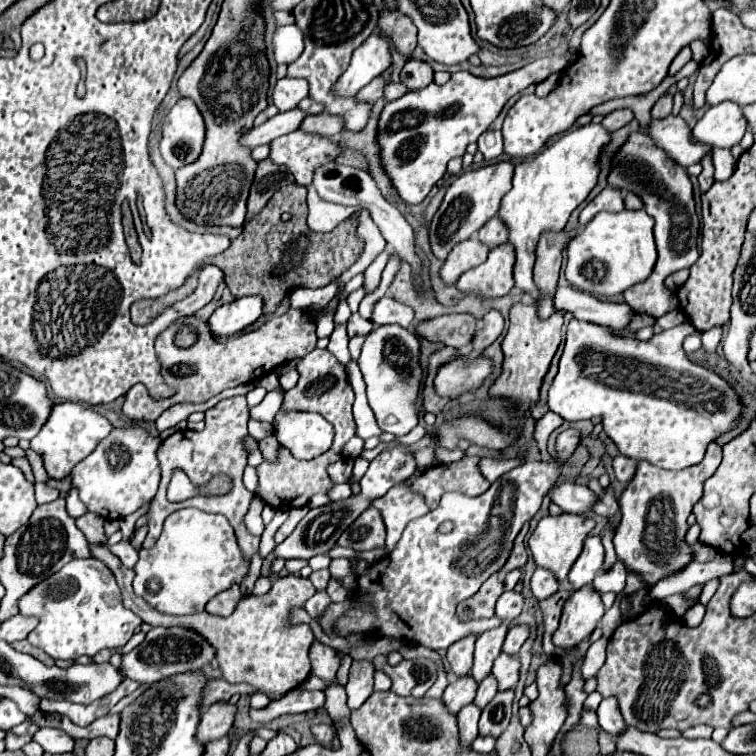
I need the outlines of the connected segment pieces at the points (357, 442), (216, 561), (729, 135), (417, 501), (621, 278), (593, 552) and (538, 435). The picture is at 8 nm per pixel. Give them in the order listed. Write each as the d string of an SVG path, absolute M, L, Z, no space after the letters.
M355 436L355 438L351 438L351 440L341 448L341 456L345 456L345 458L355 458L361 450L363 450L363 440Z
M185 508L185 510L173 512L165 520L163 534L153 548L139 550L139 560L133 570L135 570L133 590L137 596L145 598L159 612L185 616L185 614L203 612L205 604L213 596L217 596L223 590L229 590L233 584L241 584L249 572L249 560L241 552L237 538L233 534L233 528L223 514L207 514L207 512L199 512L199 508Z
M721 102L705 112L705 116L695 124L693 134L709 146L731 148L739 144L745 130L747 120L741 112L741 106L735 102Z
M407 484L393 486L383 498L375 500L373 506L381 512L387 526L387 550L395 548L405 526L423 514L429 512L425 498L411 490Z
M643 210L599 212L567 246L567 280L593 296L613 296L649 278L657 262L653 220Z
M589 536L585 540L583 552L579 554L579 560L575 560L567 580L571 584L571 592L587 586L593 582L593 578L603 570L603 544L599 536Z
M547 412L537 424L535 424L535 432L533 432L533 438L539 446L539 452L541 452L541 460L543 462L551 462L551 456L547 454L547 438L549 434L559 428L563 424L563 420L559 416L555 416L553 412Z

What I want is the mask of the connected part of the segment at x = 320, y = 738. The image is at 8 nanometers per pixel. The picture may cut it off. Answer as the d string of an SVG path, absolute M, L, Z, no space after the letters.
M325 724L313 726L313 736L315 736L317 742L321 742L321 744L329 744L335 734L337 734L337 732L335 732L335 726L325 726Z

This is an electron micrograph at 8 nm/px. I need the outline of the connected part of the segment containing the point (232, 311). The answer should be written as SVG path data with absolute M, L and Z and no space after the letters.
M243 296L231 304L223 304L209 318L211 332L215 336L231 336L263 316L263 298L261 296Z

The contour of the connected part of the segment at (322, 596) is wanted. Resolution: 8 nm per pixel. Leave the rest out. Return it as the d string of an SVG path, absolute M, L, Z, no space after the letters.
M315 592L307 602L305 602L305 610L309 612L309 616L313 618L313 620L317 620L317 616L327 608L327 604L331 604L331 600L329 600L329 596L327 596L327 592Z

